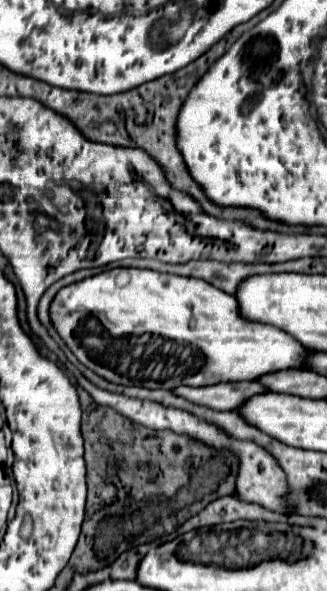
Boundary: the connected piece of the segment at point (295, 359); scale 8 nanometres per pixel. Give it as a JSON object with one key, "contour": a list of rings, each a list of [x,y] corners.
{"contour":[[[113,268],[63,288],[51,304],[51,318],[59,336],[83,366],[123,386],[173,390],[181,384],[211,386],[219,382],[253,382],[267,372],[307,368],[307,356],[311,354],[311,350],[303,348],[281,328],[243,320],[235,296],[219,292],[219,288],[205,280],[139,268]]]}

